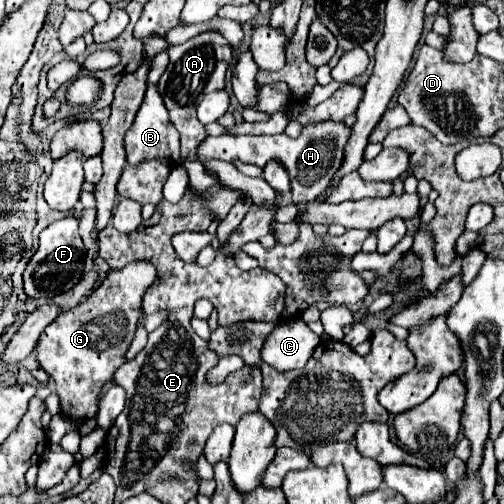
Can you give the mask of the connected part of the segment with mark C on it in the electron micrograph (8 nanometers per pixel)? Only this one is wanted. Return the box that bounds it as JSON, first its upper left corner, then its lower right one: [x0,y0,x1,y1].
[262,318,320,370]

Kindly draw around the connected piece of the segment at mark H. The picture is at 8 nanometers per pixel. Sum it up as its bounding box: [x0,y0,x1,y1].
[198,120,350,206]

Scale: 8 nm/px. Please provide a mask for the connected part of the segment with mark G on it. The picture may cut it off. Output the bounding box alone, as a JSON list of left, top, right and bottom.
[36,262,156,422]

